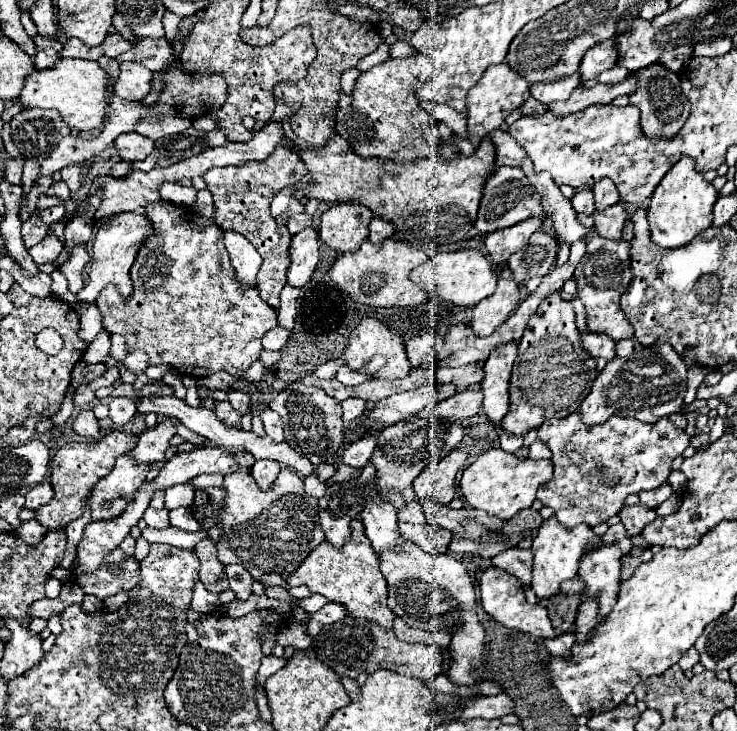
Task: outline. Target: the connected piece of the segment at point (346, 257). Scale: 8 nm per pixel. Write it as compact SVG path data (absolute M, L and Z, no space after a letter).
M386 239L382 245L372 245L364 241L354 253L340 253L330 269L332 281L348 293L348 297L356 303L370 307L412 307L424 303L428 297L410 281L410 271L422 265L428 255L422 249L416 249L408 243L400 243L396 239Z

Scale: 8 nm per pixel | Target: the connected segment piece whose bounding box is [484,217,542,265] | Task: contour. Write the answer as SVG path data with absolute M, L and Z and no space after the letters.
M532 217L530 221L522 221L522 225L514 225L514 227L506 227L506 229L490 233L484 239L484 247L488 255L492 257L492 261L496 265L502 265L508 261L512 253L522 249L526 241L530 239L530 235L536 233L540 227L542 227L542 219Z

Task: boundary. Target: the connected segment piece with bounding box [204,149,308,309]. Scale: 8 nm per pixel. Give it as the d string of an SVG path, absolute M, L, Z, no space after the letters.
M276 149L266 161L260 161L254 165L242 165L242 167L210 169L210 173L204 175L216 205L214 223L220 229L230 229L244 235L262 255L264 261L258 271L258 291L260 291L260 297L274 309L278 307L278 295L286 285L286 269L290 265L288 245L292 235L288 233L286 227L274 221L274 217L270 215L270 203L272 203L272 197L282 187L300 183L306 177L306 173L308 169L296 153L290 153L288 149Z

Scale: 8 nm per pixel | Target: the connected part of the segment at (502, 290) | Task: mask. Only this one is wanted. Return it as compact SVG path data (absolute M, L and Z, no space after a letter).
M502 269L496 291L472 309L474 319L470 325L474 333L478 333L478 337L488 337L494 333L496 327L500 327L516 311L520 301L520 289L514 281L514 275L510 269Z

